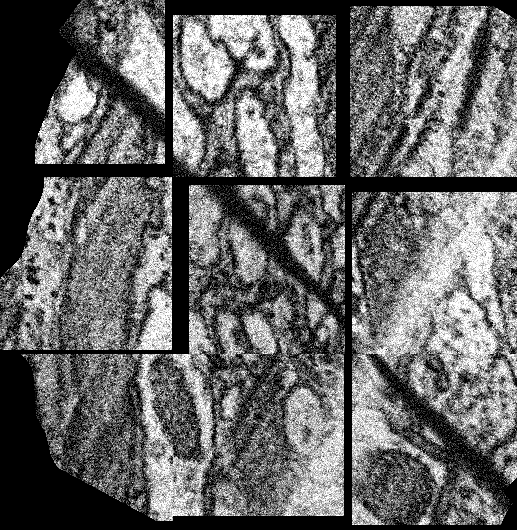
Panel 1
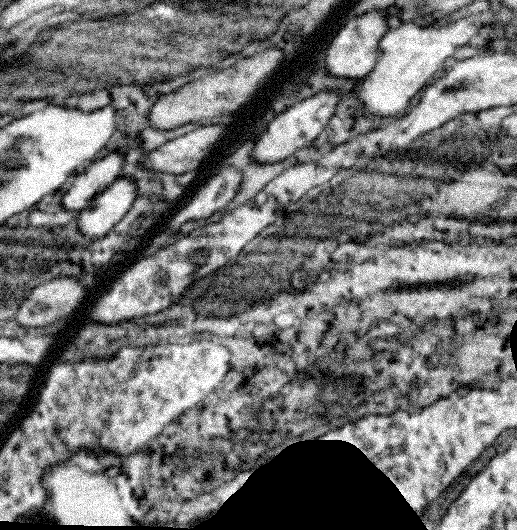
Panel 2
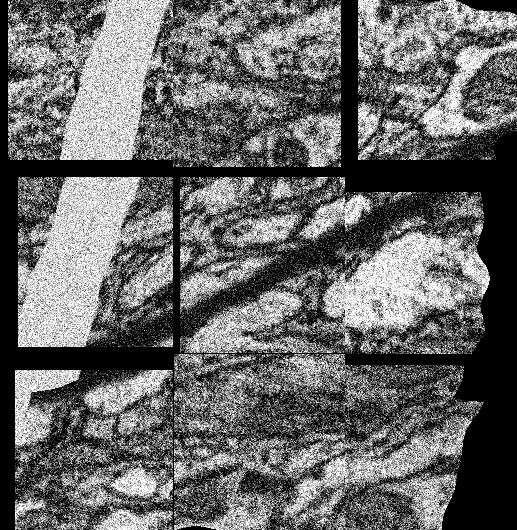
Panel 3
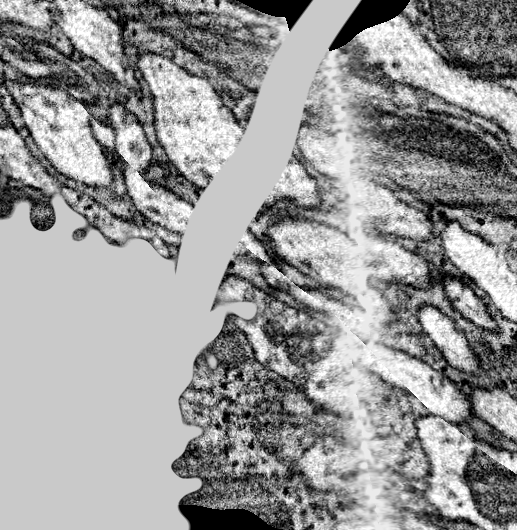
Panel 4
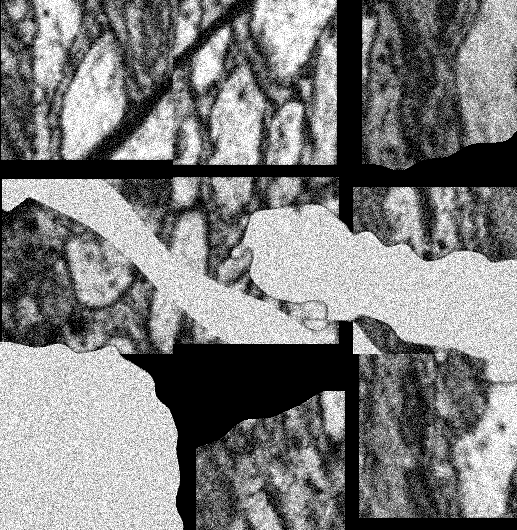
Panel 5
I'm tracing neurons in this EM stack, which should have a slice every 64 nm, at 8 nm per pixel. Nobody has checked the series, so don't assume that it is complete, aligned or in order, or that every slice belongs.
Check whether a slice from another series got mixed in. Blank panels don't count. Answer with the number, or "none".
none

